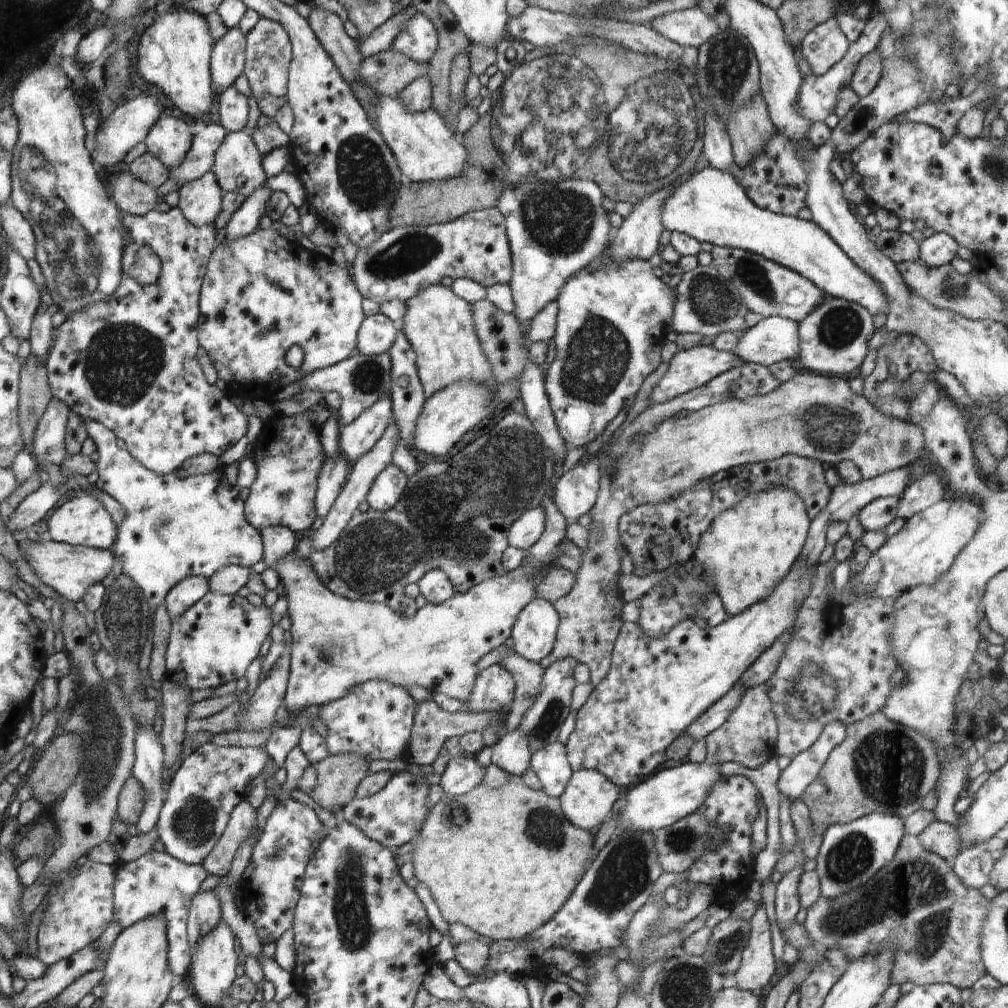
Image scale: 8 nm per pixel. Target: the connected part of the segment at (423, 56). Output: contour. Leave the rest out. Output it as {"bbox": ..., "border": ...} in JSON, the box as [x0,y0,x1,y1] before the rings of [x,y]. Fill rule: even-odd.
{"bbox":[392,12,438,63],"border":[[[417,12],[405,22],[392,47],[414,59],[414,62],[426,63],[434,56],[438,43],[437,30],[432,21]]]}

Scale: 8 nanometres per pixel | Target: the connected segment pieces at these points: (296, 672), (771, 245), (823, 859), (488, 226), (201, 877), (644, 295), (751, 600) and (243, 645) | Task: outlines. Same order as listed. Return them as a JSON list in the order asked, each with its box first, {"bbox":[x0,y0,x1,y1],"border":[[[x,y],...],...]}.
[{"bbox":[270,546,560,712],"border":[[[559,546],[553,562],[550,562],[548,567],[535,571],[528,561],[522,561],[517,569],[499,577],[480,581],[464,594],[455,592],[448,601],[437,605],[426,603],[424,607],[417,608],[411,617],[392,610],[384,603],[354,601],[334,594],[322,584],[309,559],[304,559],[297,551],[283,556],[270,568],[278,572],[280,584],[286,590],[284,596],[288,599],[287,613],[291,620],[289,631],[295,642],[295,645],[289,648],[292,657],[288,688],[284,696],[285,707],[290,712],[308,705],[321,707],[323,704],[340,700],[354,690],[354,687],[366,681],[386,681],[407,691],[412,686],[422,686],[432,694],[442,692],[465,704],[478,676],[478,661],[486,653],[504,646],[504,642],[512,636],[513,626],[522,610],[536,597],[536,586],[552,567],[558,565],[557,557],[560,551]]]},{"bbox":[661,166,887,316],"border":[[[706,166],[678,182],[663,204],[661,219],[668,230],[687,234],[698,242],[762,255],[809,278],[826,297],[855,302],[872,316],[885,314],[887,300],[879,286],[844,254],[824,229],[814,221],[762,209],[728,171]]]},{"bbox":[815,812,904,899],"border":[[[871,812],[846,824],[833,824],[821,834],[821,845],[816,855],[815,871],[819,876],[821,896],[835,899],[865,885],[883,866],[886,866],[896,854],[904,836],[903,817],[894,813]]]},{"bbox":[350,207,512,305],"border":[[[496,207],[470,211],[456,221],[433,225],[404,225],[388,228],[371,245],[358,249],[350,268],[353,281],[365,299],[372,299],[379,305],[391,300],[406,302],[419,290],[440,283],[443,276],[469,278],[478,281],[484,288],[497,284],[509,284],[512,280],[512,248],[509,246],[508,228],[505,217]]]},{"bbox":[112,849,210,977],"border":[[[152,849],[140,856],[132,865],[119,862],[116,867],[112,899],[113,920],[119,922],[123,929],[142,919],[162,915],[167,922],[167,938],[169,941],[169,966],[175,977],[184,977],[190,966],[188,952],[188,918],[190,900],[197,892],[209,883],[210,877],[205,867],[187,865],[173,856]]]},{"bbox":[544,247,676,447],"border":[[[606,247],[600,255],[593,258],[592,262],[589,262],[584,269],[573,274],[569,278],[566,284],[562,285],[560,296],[555,300],[558,305],[557,312],[557,326],[556,333],[553,336],[556,344],[556,356],[554,362],[548,366],[548,370],[544,373],[544,386],[545,391],[558,427],[558,432],[563,438],[563,441],[569,447],[585,447],[586,444],[590,444],[598,434],[604,432],[604,428],[608,426],[608,422],[616,420],[616,414],[626,406],[630,404],[634,398],[636,398],[636,392],[640,390],[640,384],[644,382],[644,378],[654,372],[658,366],[660,366],[660,350],[662,350],[662,344],[664,344],[664,328],[666,324],[669,324],[673,315],[673,308],[676,302],[675,290],[670,290],[667,284],[662,282],[660,278],[654,276],[654,272],[650,270],[650,261],[648,259],[631,258],[625,261],[615,261],[611,259],[611,250]]]},{"bbox":[693,485,810,617],"border":[[[782,485],[748,493],[740,502],[712,519],[696,545],[693,560],[715,578],[716,593],[722,596],[721,601],[730,617],[743,613],[749,606],[766,600],[772,594],[777,582],[781,581],[792,569],[793,564],[798,562],[810,521],[802,498],[795,490]]]},{"bbox":[165,591,270,691],"border":[[[210,591],[182,616],[171,620],[165,655],[166,678],[188,691],[213,688],[244,676],[250,662],[258,656],[270,626],[270,609],[255,607],[246,597]]]}]

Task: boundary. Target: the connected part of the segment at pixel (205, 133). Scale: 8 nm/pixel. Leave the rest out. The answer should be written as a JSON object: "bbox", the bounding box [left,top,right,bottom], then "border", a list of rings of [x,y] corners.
{"bbox":[169,120,228,185],"border":[[[216,120],[200,126],[185,160],[176,169],[169,170],[169,179],[173,178],[183,185],[204,177],[213,168],[216,152],[228,134],[225,126]]]}

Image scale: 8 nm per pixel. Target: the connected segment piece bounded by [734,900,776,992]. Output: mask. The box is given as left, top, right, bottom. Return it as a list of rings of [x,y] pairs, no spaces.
[[[761,900],[761,905],[749,920],[748,942],[742,949],[741,963],[735,972],[736,984],[740,990],[760,991],[776,972],[776,962],[772,954],[770,921]]]

